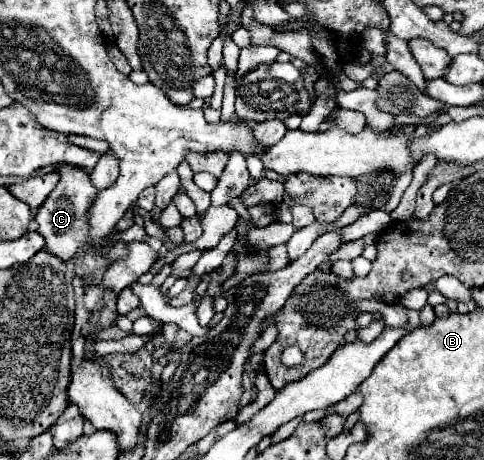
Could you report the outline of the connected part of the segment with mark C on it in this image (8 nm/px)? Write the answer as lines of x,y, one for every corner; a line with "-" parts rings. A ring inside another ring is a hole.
61,165
57,171
61,173
57,189
53,189
47,201
39,207
35,219
39,223
39,233
43,233
45,237
45,251
63,261
69,261
77,253
77,249
81,249
83,243
87,241
87,233
89,233
87,213
91,201
97,195
97,189
91,185
91,179
85,169

